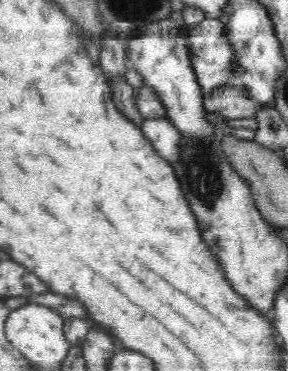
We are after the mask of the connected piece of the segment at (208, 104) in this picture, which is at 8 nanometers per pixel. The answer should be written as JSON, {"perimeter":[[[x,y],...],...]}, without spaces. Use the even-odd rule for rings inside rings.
{"perimeter":[[[219,85],[208,94],[203,103],[206,112],[212,112],[223,119],[254,118],[257,101],[248,97],[244,86]]]}

